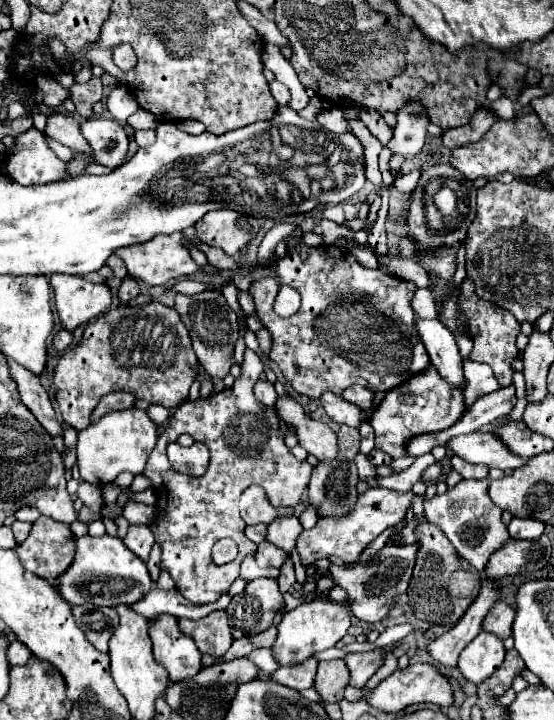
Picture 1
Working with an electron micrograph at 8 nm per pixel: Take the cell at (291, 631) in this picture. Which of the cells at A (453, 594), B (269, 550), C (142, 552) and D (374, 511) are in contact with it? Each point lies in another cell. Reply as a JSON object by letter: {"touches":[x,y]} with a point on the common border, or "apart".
{"A":"apart","B":"apart","C":"apart","D":"apart"}

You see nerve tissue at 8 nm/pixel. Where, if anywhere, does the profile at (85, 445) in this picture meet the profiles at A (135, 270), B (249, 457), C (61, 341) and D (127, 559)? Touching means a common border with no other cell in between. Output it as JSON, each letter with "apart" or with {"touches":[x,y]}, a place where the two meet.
{"A":"apart","B":{"touches":[150,453]},"C":"apart","D":"apart"}

